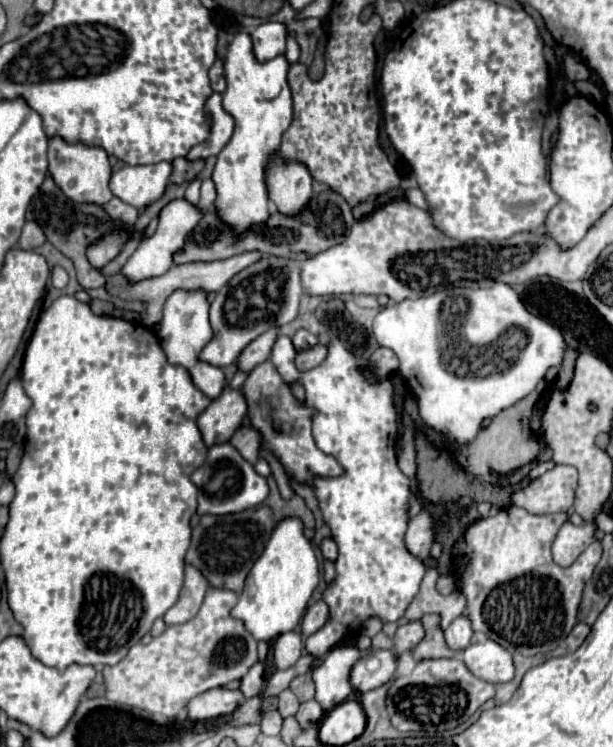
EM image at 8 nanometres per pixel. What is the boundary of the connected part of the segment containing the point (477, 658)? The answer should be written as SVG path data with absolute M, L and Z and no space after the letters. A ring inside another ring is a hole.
M490 639L484 643L474 643L466 647L462 653L462 659L468 665L468 669L482 681L498 685L514 677L512 655L502 645Z

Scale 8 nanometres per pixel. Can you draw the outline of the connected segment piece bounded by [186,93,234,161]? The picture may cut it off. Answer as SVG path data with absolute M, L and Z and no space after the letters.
M212 93L212 97L206 101L206 113L210 117L210 137L208 137L208 141L190 149L190 153L186 155L188 161L218 155L222 151L222 147L232 137L234 119L222 109L222 95L220 93Z

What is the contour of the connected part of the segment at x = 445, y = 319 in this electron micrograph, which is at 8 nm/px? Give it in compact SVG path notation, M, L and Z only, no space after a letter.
M496 283L490 289L446 289L446 291L438 291L438 293L430 295L430 297L404 299L400 303L390 303L390 305L386 305L386 307L380 309L380 313L374 319L374 327L372 329L374 329L374 337L376 337L378 345L380 347L388 347L388 349L392 349L398 355L398 359L400 359L400 371L402 371L402 375L406 377L410 389L416 395L420 419L430 429L434 429L436 433L442 433L442 435L448 435L450 439L454 439L458 445L466 445L468 441L474 441L476 433L480 431L480 425L482 425L484 419L496 417L502 409L506 409L506 407L514 405L516 401L520 401L522 397L526 397L538 385L538 381L546 375L546 371L550 367L556 367L556 365L562 363L562 353L564 353L562 333L556 327L552 327L549 321L544 321L544 319L528 313L528 309L522 305L522 299L518 297L518 293L510 285L506 285L506 283Z

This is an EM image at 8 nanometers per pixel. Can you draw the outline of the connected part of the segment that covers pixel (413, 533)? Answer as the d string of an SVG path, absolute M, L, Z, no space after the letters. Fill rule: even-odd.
M426 509L420 511L420 515L416 515L408 523L404 543L406 543L406 549L414 557L420 557L420 561L424 561L428 557L428 551L434 543L434 519Z

